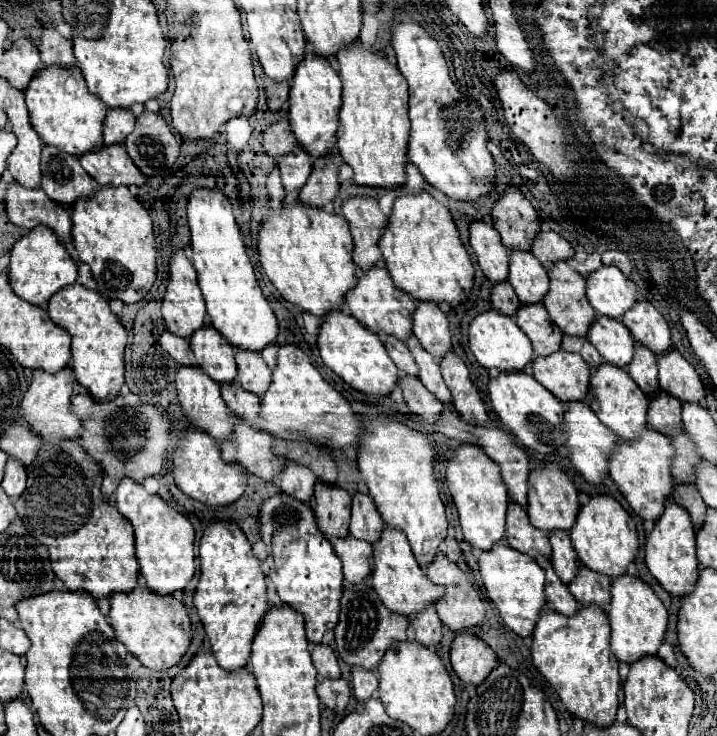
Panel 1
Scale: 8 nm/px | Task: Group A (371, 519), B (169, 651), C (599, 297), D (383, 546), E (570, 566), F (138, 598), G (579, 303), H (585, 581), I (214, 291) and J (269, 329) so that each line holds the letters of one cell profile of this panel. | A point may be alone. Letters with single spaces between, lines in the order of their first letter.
A
B F
C
D
E
G
H
I J

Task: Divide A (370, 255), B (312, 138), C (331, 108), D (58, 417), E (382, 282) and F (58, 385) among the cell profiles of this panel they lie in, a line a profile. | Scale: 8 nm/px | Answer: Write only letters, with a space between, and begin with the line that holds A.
A
B C
D F
E

